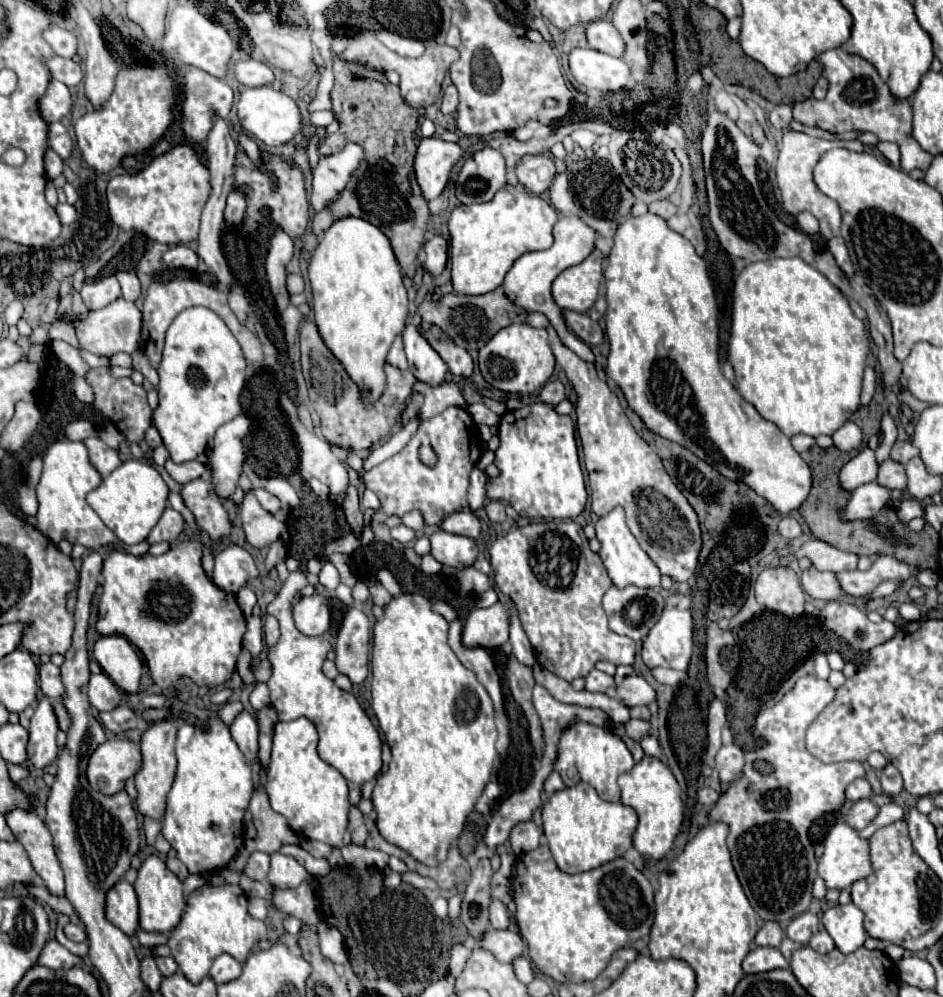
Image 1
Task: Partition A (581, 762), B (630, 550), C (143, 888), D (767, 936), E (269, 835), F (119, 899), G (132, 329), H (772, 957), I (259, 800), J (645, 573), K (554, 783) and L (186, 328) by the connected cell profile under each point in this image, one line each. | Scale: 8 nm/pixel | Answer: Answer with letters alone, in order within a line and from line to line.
A
B J
C
D
E I
F
G
H
K
L

